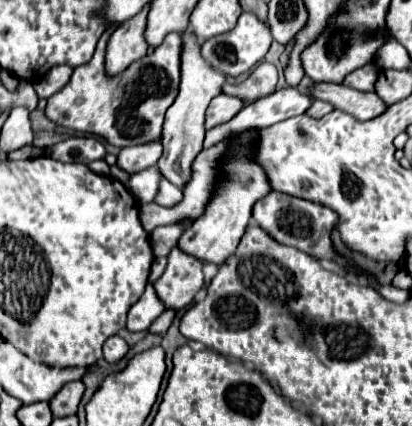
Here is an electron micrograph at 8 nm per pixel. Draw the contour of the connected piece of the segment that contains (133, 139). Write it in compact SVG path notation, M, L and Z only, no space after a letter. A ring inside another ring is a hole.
M111 25L99 39L93 59L75 67L69 83L47 99L45 115L61 127L101 135L117 147L147 143L161 135L165 111L175 101L179 87L181 37L179 33L169 33L163 39L163 45L155 47L139 61L133 61L119 77L107 77L107 71L103 69L103 53L113 31L115 25Z

